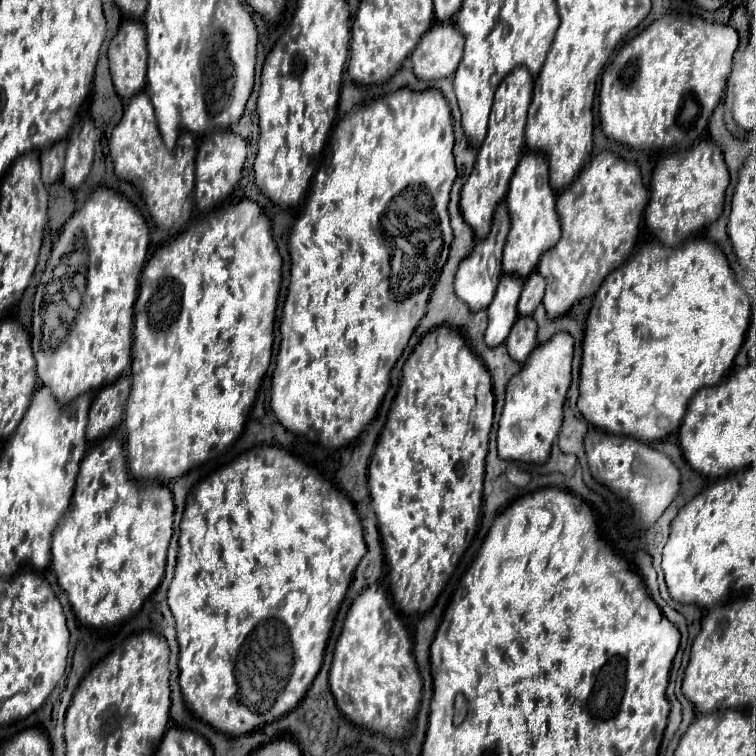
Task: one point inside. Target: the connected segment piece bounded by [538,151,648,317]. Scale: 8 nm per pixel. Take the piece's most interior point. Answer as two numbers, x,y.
600,211

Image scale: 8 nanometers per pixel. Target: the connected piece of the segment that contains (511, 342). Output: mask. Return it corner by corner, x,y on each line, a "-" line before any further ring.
518,317
512,325
512,331
506,339
508,353
518,363
524,363
524,357
532,353
532,347
536,347
536,321
532,317

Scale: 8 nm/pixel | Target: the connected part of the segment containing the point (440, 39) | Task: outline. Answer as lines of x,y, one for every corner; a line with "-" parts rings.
436,21
424,33
412,53
416,77
422,81
452,77
462,59
464,41
466,39
456,29
456,25
452,25
450,21

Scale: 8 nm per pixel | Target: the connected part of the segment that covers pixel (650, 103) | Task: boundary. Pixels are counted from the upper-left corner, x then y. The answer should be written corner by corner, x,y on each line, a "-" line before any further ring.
662,15
624,45
602,75
600,119
604,133
636,149
676,149
678,145
692,147
696,139
704,139
706,135
708,119
726,87
736,47
738,31
730,25
708,23
694,15

